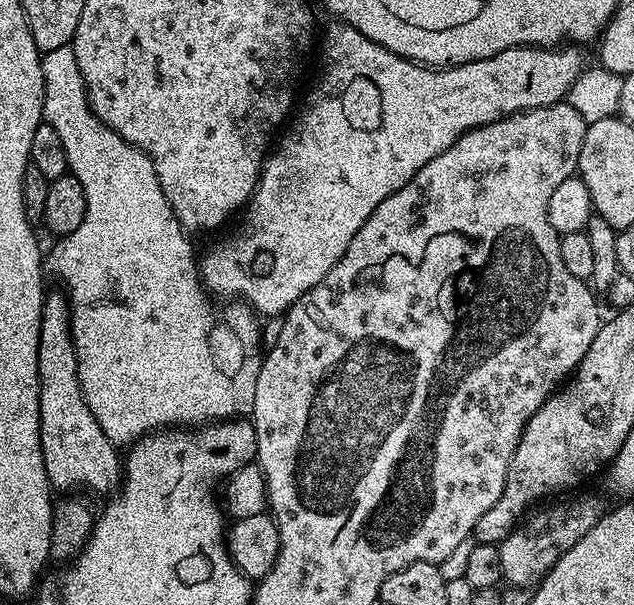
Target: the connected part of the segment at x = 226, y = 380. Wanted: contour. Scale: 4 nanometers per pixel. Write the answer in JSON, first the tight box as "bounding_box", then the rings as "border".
{"bounding_box":[44,118,264,446],"border":[[[100,118],[94,120],[94,164],[78,164],[78,172],[94,172],[94,180],[78,180],[80,186],[84,186],[86,199],[84,222],[80,222],[80,226],[76,226],[72,234],[61,237],[55,243],[58,245],[48,252],[44,264],[49,271],[51,268],[66,283],[64,288],[70,301],[70,325],[76,346],[80,386],[84,390],[84,402],[88,402],[88,410],[92,410],[92,418],[100,422],[100,430],[108,434],[108,438],[115,446],[129,446],[134,441],[141,440],[143,436],[175,426],[201,426],[231,418],[249,417],[256,402],[256,378],[260,378],[260,366],[264,355],[262,328],[258,325],[259,313],[245,302],[226,302],[223,303],[226,304],[223,308],[213,304],[218,302],[211,299],[206,285],[202,283],[200,264],[196,256],[194,260],[194,248],[190,245],[191,237],[176,218],[172,206],[168,206],[164,190],[160,190],[160,178],[156,178],[152,162],[139,148],[124,142],[120,134],[104,126]]]}

